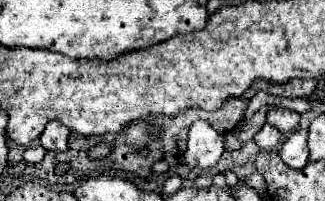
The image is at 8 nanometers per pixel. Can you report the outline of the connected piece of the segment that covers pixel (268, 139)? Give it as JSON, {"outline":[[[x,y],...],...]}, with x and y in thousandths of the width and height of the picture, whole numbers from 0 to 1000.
{"outline":[[[818,612],[818,622],[782,672],[782,701],[788,701],[806,741],[843,741],[843,731],[855,721],[862,682],[868,682],[868,662],[862,662],[855,642],[843,642],[837,622]]]}

